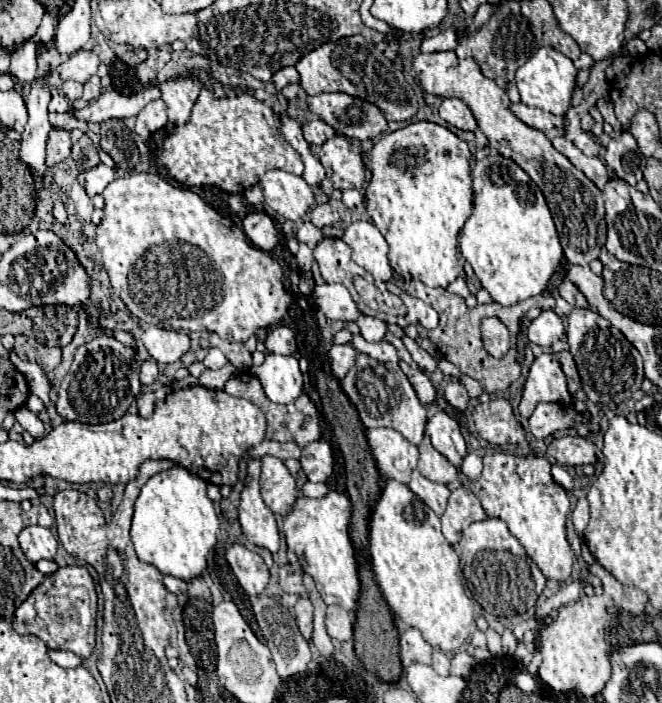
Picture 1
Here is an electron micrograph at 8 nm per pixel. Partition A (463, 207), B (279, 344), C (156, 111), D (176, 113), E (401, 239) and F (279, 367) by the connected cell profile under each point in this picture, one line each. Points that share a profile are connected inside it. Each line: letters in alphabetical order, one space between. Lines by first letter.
A E
B
C
D
F

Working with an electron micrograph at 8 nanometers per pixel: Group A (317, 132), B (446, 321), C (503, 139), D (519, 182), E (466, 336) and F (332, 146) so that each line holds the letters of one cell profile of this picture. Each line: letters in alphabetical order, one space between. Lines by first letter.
A
B E
C
D
F

